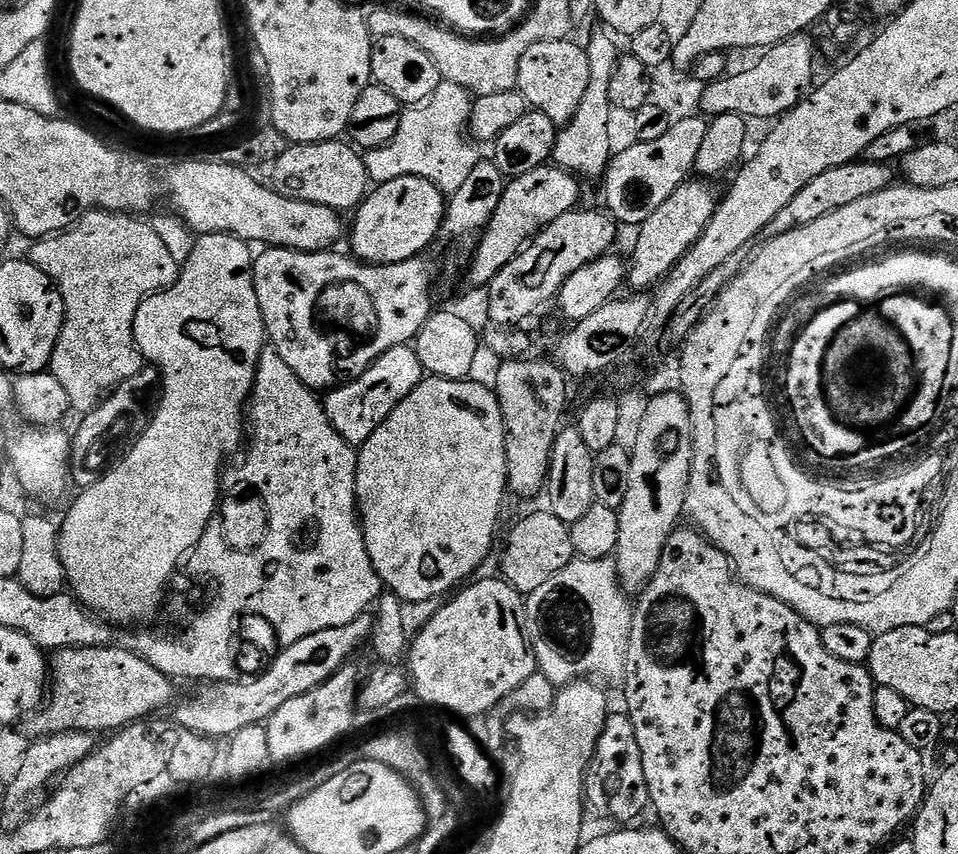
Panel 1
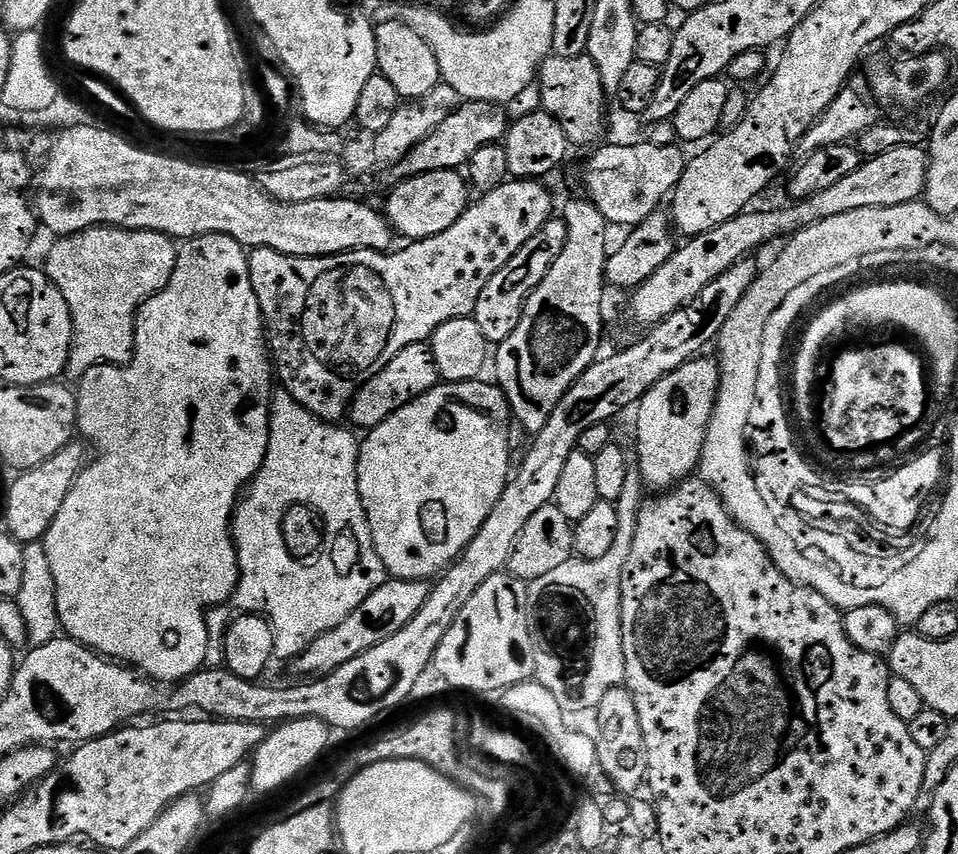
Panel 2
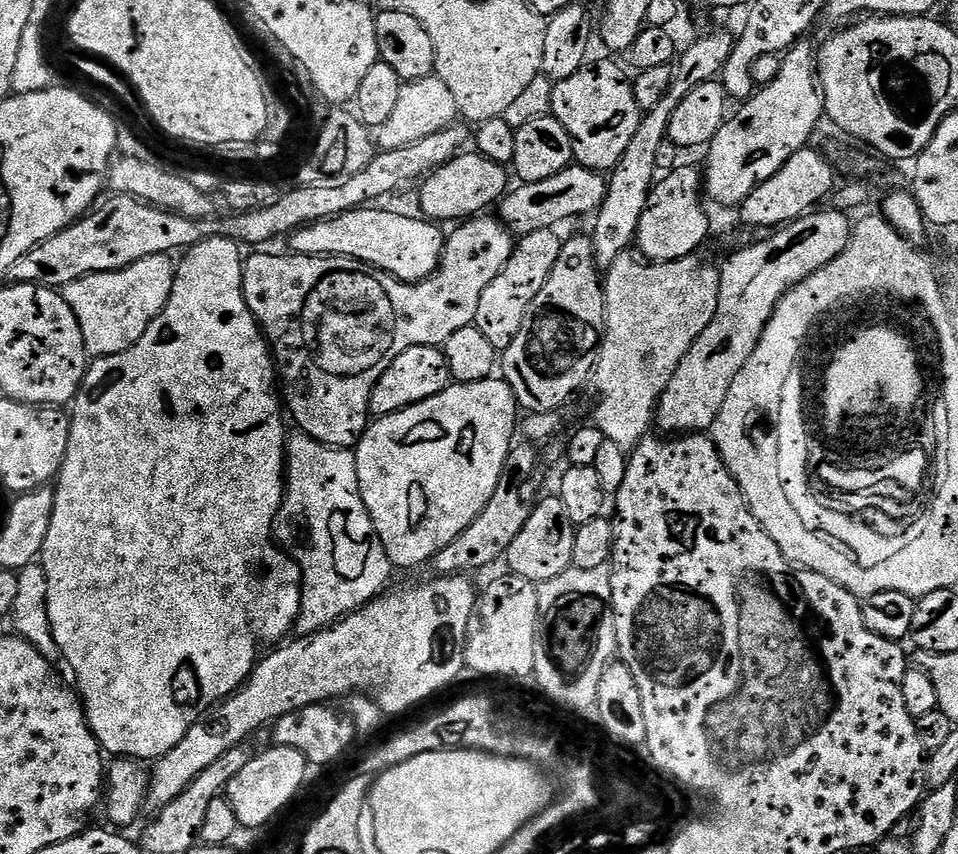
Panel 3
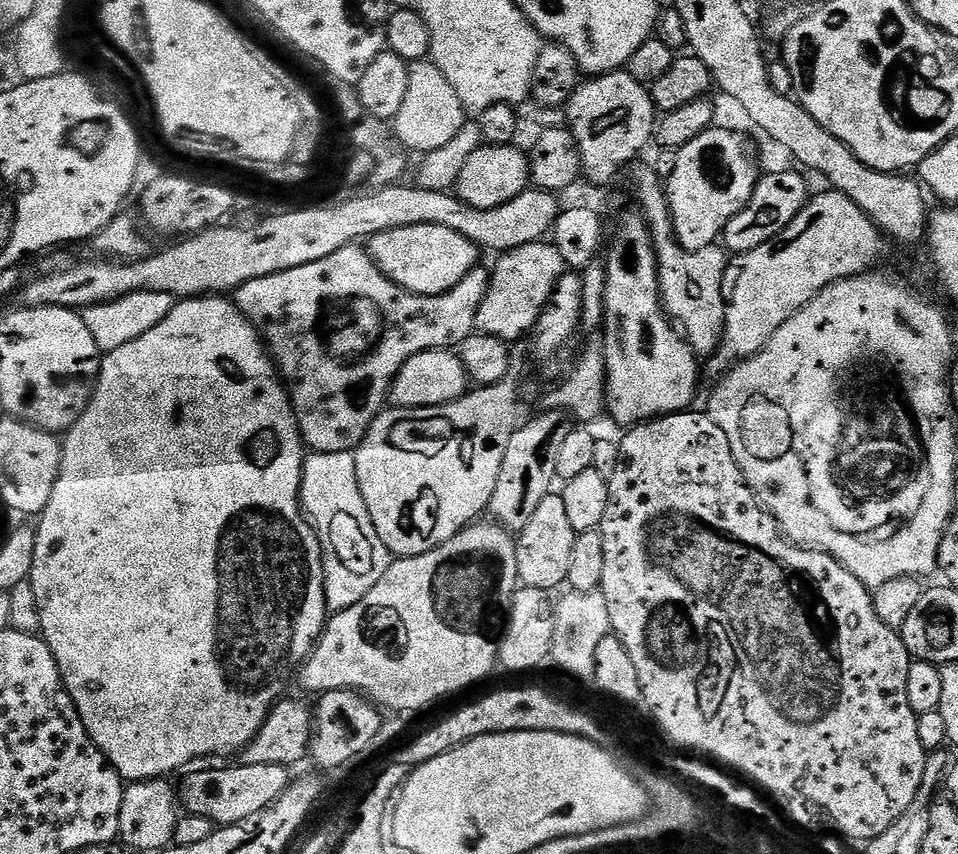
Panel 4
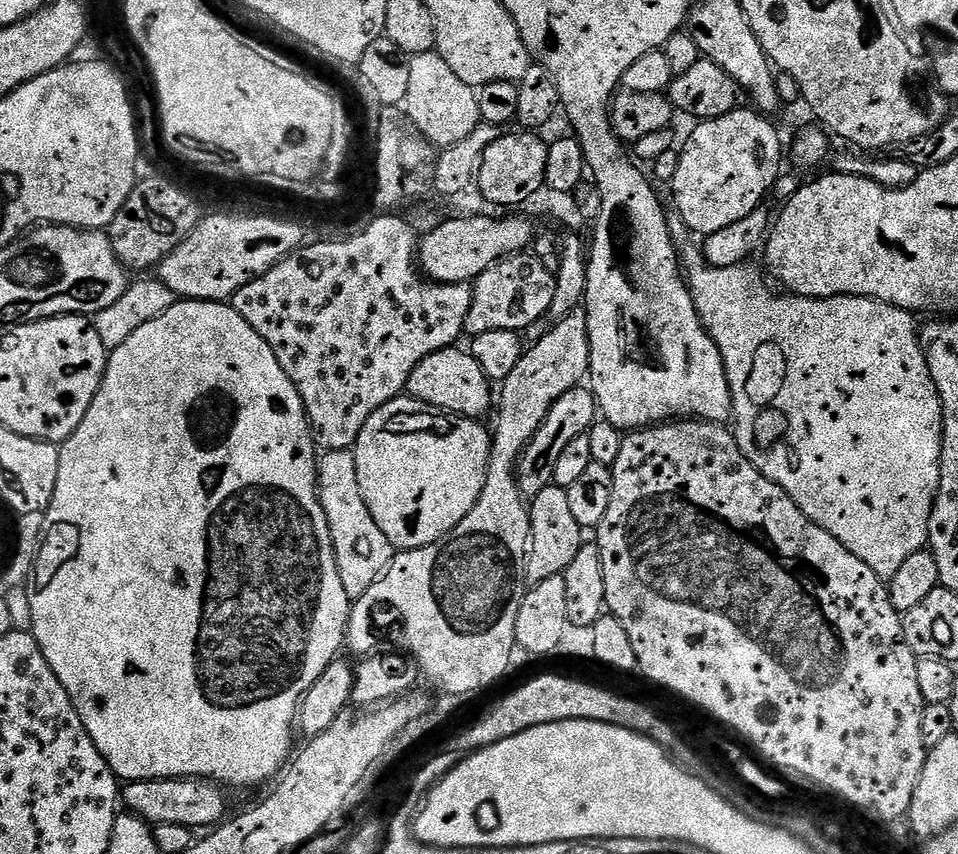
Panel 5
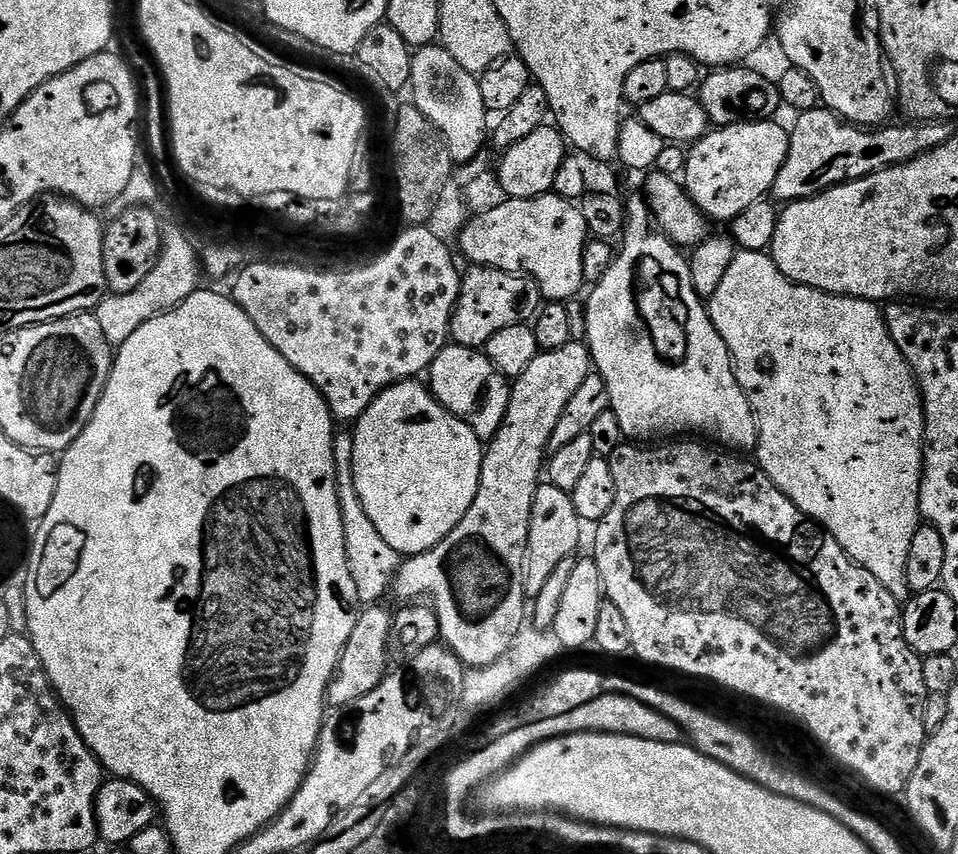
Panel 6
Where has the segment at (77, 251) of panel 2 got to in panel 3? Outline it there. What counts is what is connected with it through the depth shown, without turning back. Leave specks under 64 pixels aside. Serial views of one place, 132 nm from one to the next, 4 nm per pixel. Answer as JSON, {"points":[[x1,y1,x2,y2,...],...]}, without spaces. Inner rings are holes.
{"points":[[171,255,142,258,142,262,134,262,122,270,90,274,62,289,64,301,74,310,74,318,78,318,89,357,122,354,146,334,150,322,168,305,177,270,172,260]]}

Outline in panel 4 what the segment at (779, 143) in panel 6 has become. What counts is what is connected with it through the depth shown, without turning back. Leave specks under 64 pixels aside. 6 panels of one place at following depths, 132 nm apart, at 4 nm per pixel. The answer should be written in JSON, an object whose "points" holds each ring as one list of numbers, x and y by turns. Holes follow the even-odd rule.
{"points":[[713,126,698,134,694,142,686,142,676,152,674,174,666,177,677,242,691,252,715,245,730,218,750,202,757,179,756,160,748,153,748,140,742,133]]}

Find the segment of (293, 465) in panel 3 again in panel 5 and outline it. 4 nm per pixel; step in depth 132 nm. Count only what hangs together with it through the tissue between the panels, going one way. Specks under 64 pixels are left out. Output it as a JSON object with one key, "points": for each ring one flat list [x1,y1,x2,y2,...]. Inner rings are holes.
{"points":[[355,451,324,452,316,466,316,487,320,490,322,510,330,526,330,538,338,574,342,574,342,586,346,586,349,598,366,594,366,590,374,586,377,578,383,576,392,563,394,549,386,534,378,530,378,522,370,518,370,510,366,510,366,498,362,498,362,490,358,487]]}

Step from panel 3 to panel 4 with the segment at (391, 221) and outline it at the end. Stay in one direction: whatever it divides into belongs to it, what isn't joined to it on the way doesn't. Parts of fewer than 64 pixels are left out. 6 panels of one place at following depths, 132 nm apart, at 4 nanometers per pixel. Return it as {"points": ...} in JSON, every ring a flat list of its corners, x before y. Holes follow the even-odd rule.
{"points":[[402,226,386,230,367,241,366,251,372,261,388,275,399,288,419,296,437,296,462,282,472,268,477,267,481,249,470,238,462,238,446,226]]}

